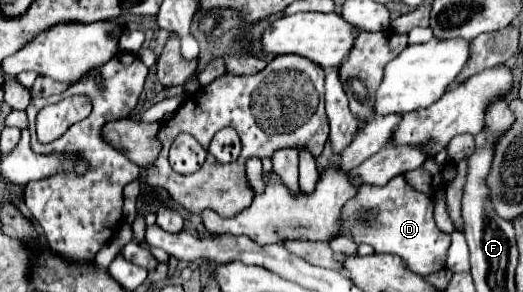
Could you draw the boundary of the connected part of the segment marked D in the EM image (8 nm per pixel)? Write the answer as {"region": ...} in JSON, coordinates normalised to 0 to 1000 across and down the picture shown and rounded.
{"region":[[[771,599],[751,606],[732,640],[686,640],[683,668],[667,682],[667,695],[652,723],[652,784],[648,798],[660,812],[671,812],[679,832],[702,832],[721,866],[751,866],[763,873],[782,928],[793,928],[797,942],[824,942],[828,928],[843,928],[851,914],[855,853],[862,839],[862,812],[847,798],[828,750],[828,682],[820,668],[809,668],[778,634]]]}

